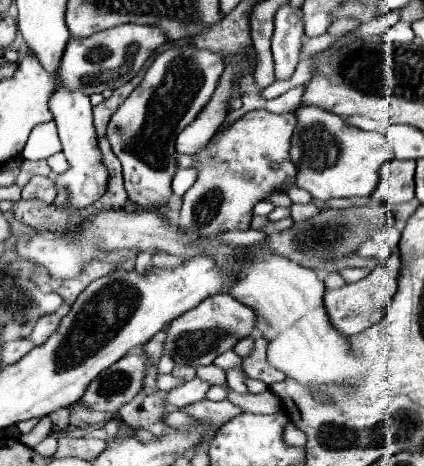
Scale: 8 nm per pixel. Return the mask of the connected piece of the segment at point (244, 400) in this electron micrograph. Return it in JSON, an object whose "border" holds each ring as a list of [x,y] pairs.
{"border":[[[228,388],[227,399],[240,406],[243,412],[253,414],[276,414],[282,408],[278,396],[274,396],[274,392],[270,392],[270,390],[266,390],[262,394],[237,394]]]}

